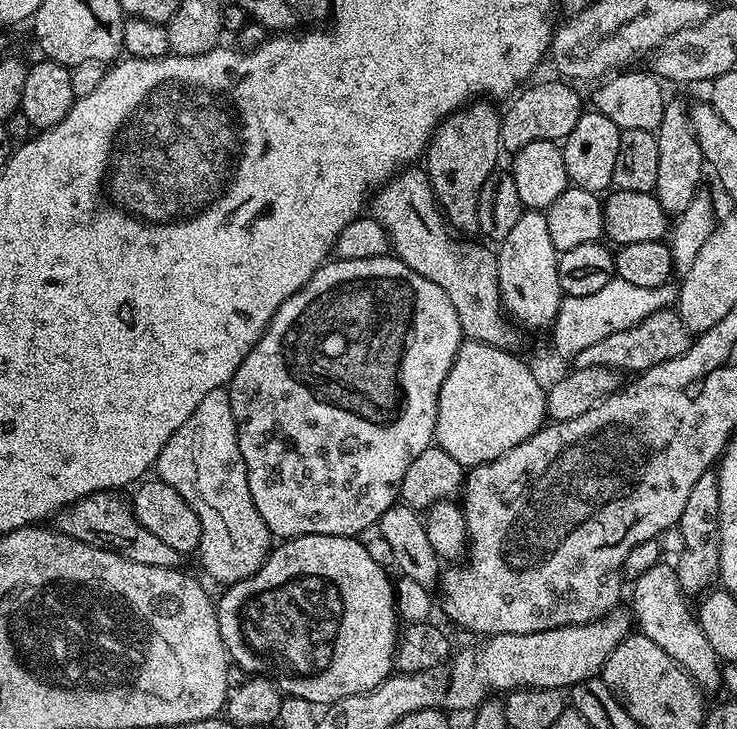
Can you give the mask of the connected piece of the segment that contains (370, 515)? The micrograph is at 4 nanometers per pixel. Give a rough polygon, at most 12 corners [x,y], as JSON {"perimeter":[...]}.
{"perimeter":[[392,254],[329,259],[226,386],[273,537],[356,538],[464,339]]}

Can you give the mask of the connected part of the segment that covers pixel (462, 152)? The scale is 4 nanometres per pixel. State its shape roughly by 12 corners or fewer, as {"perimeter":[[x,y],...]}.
{"perimeter":[[492,102],[441,120],[428,182],[457,233],[478,229],[478,200],[502,156]]}

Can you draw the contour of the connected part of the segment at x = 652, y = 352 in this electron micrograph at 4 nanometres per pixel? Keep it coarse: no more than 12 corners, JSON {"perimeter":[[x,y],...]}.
{"perimeter":[[661,310],[601,338],[577,368],[639,374],[686,354],[679,311]]}

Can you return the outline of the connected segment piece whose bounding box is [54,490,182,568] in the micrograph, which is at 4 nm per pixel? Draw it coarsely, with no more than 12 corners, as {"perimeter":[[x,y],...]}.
{"perimeter":[[119,491],[95,492],[54,517],[56,531],[142,566],[182,553],[150,534]]}

